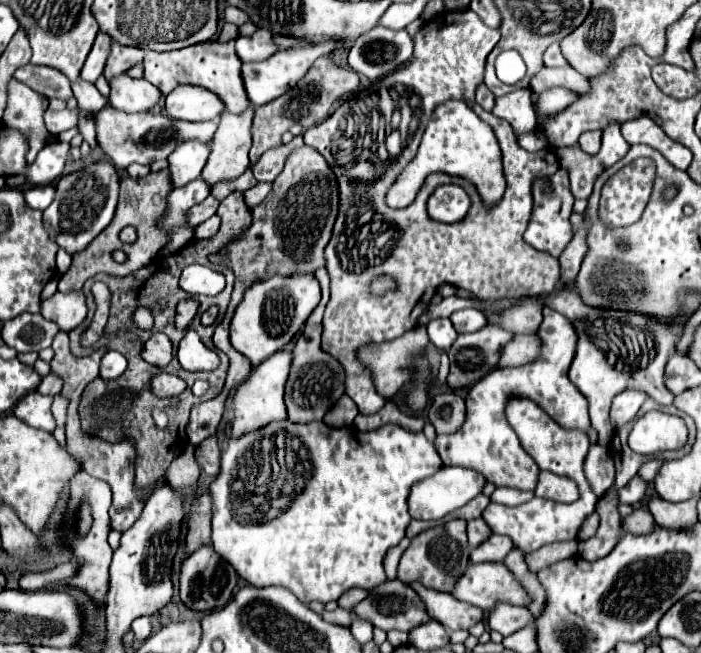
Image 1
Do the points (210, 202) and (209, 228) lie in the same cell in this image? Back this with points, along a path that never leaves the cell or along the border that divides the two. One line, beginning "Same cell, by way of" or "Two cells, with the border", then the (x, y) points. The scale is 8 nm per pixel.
Two cells, with the border (194, 229), (217, 214)

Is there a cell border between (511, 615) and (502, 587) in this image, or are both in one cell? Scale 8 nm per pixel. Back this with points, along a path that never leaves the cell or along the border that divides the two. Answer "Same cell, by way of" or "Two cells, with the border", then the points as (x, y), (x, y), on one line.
Two cells, with the border (489, 613), (497, 605), (497, 602), (500, 601), (526, 607)

